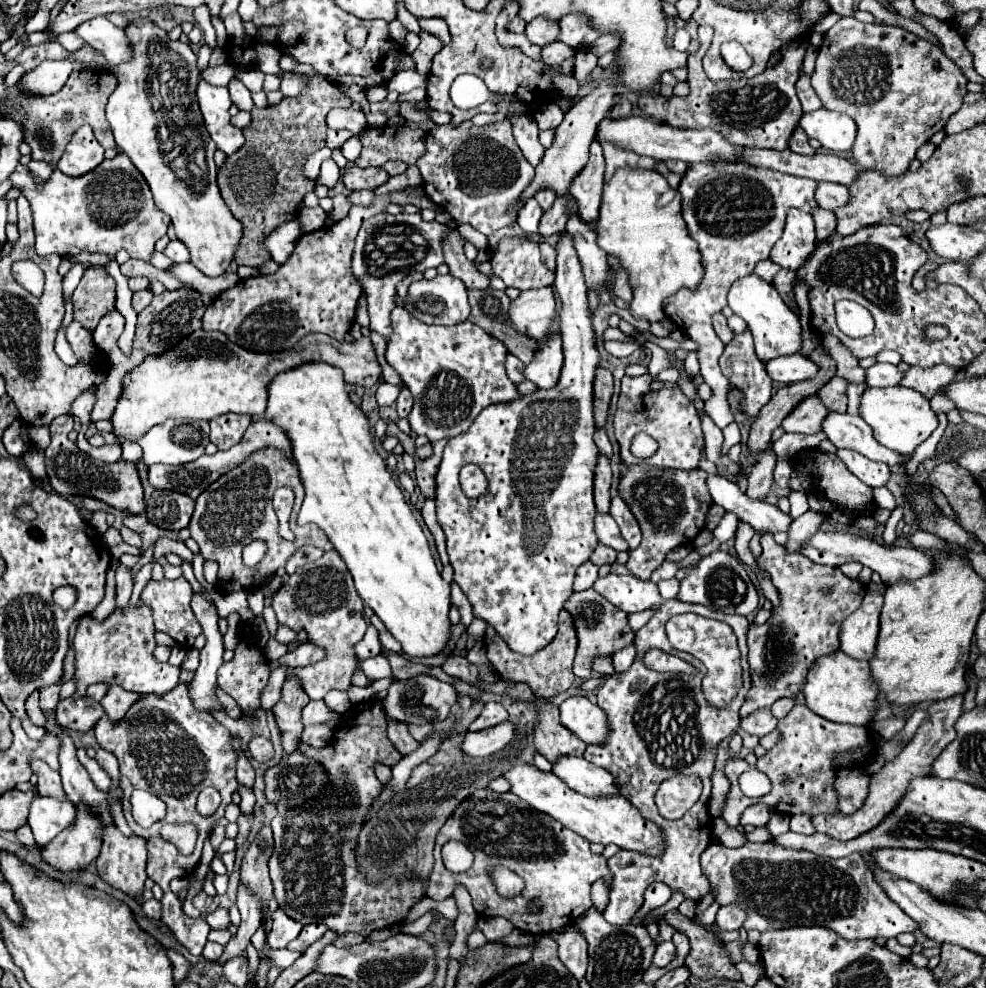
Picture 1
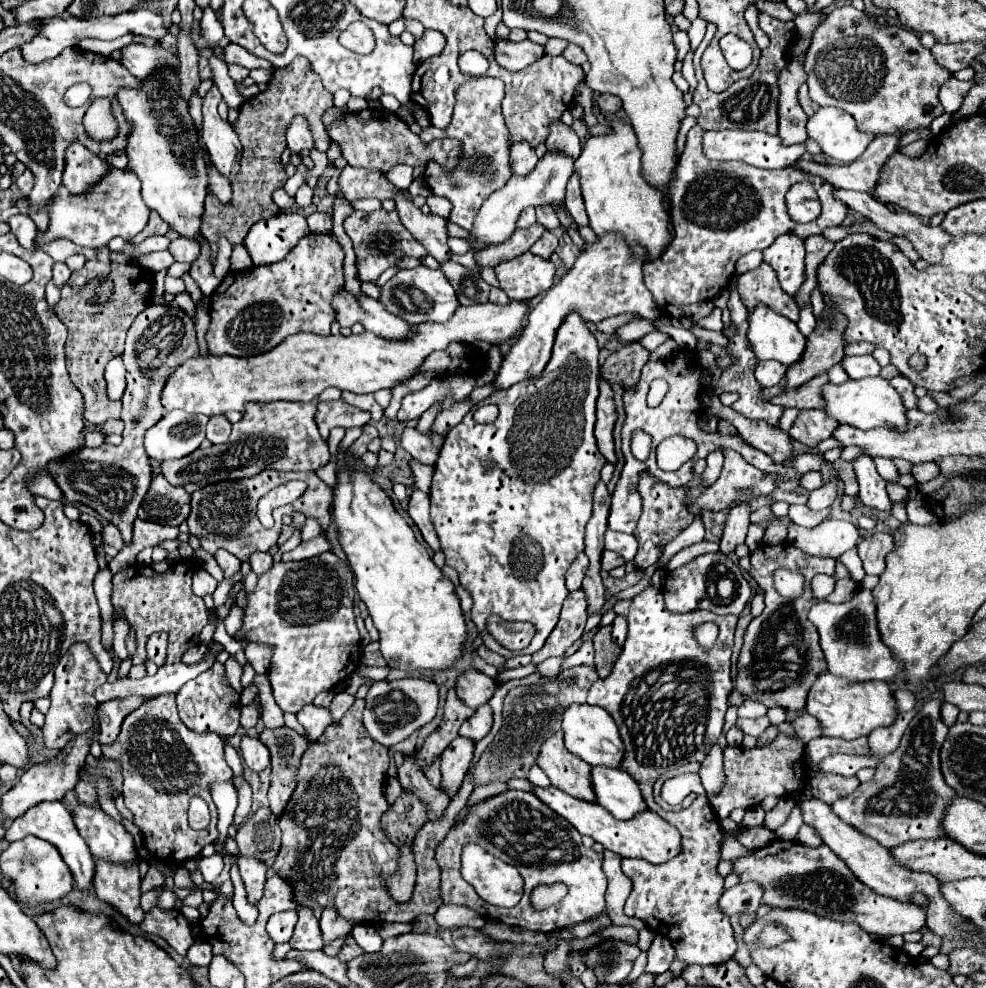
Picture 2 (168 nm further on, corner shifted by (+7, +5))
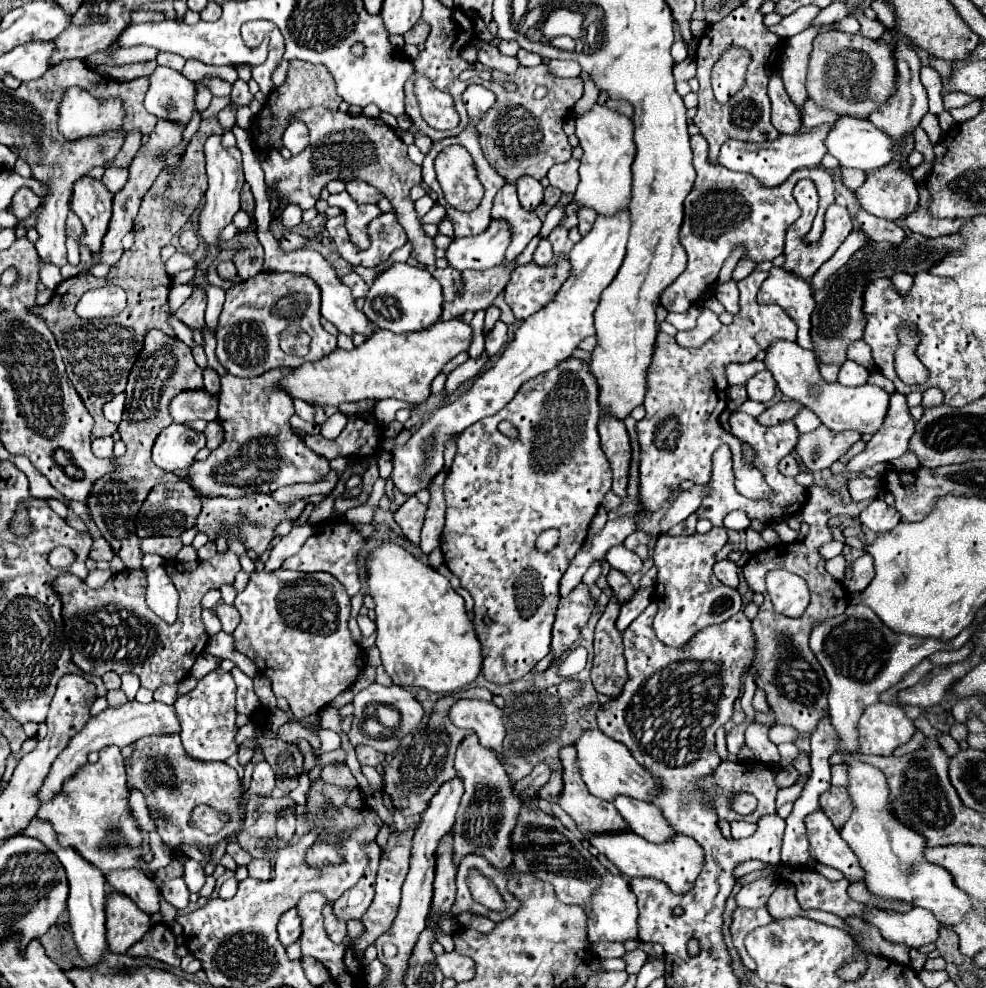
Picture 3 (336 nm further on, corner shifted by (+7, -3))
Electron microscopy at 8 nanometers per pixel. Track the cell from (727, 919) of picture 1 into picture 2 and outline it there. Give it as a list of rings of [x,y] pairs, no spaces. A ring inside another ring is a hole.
[[[737,884],[729,890],[725,890],[719,898],[719,910],[725,916],[733,916],[733,914],[747,914],[747,912],[755,912],[761,904],[761,896],[763,890],[757,884]]]

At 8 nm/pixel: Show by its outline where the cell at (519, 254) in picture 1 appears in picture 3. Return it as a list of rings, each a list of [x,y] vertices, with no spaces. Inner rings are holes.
[[[559,256],[551,266],[537,266],[535,262],[519,266],[505,286],[505,302],[519,320],[525,320],[555,298],[569,274],[571,262],[567,256]]]

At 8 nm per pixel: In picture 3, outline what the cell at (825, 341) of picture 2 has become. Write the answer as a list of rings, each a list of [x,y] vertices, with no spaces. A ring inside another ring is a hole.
[[[907,232],[905,240],[899,246],[893,246],[889,242],[867,242],[863,248],[859,248],[851,260],[841,266],[821,290],[813,290],[817,308],[811,316],[811,336],[815,342],[815,354],[821,362],[827,364],[843,364],[847,360],[847,346],[863,336],[865,330],[865,312],[863,312],[863,294],[867,286],[877,278],[893,278],[895,272],[907,272],[911,276],[919,272],[927,272],[935,264],[939,264],[945,256],[961,250],[963,236],[949,234],[949,236],[937,236],[927,238],[921,234]]]

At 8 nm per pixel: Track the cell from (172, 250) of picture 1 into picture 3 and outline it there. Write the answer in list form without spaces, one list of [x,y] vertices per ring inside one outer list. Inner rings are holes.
[[[185,230],[185,232],[181,234],[181,246],[185,248],[187,254],[191,254],[191,252],[197,248],[197,244],[199,244],[199,238],[195,236],[193,230]]]

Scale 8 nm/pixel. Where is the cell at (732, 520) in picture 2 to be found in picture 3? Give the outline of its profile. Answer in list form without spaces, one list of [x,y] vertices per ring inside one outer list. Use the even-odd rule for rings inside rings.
[[[723,560],[723,562],[717,562],[715,568],[713,568],[715,576],[729,588],[737,588],[739,586],[739,576],[737,576],[737,566],[729,560]]]

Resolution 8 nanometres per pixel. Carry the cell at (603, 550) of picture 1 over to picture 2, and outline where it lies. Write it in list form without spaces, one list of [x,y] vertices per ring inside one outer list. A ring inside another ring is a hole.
[[[603,550],[603,554],[601,554],[601,568],[603,568],[605,572],[609,572],[609,570],[621,566],[621,564],[625,564],[625,560],[623,560],[619,554],[615,554],[615,552],[611,552],[611,550]]]

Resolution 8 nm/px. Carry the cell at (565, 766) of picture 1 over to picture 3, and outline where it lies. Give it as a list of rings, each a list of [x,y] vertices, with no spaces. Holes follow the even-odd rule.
[[[619,796],[619,800],[615,800],[613,804],[617,806],[619,814],[625,818],[629,828],[635,834],[643,836],[647,842],[663,844],[677,834],[673,826],[667,822],[667,818],[663,816],[661,808],[657,808],[655,804],[643,804],[627,796]]]

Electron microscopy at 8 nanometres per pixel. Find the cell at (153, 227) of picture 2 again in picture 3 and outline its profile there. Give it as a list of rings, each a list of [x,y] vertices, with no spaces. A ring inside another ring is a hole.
[[[211,116],[211,118],[203,118],[203,120],[201,120],[199,130],[195,132],[195,136],[193,136],[193,140],[191,140],[191,144],[187,146],[187,152],[185,152],[185,156],[183,156],[183,164],[181,164],[181,168],[179,168],[179,176],[173,176],[173,178],[171,178],[171,176],[167,176],[167,172],[161,172],[161,174],[157,176],[155,184],[151,186],[151,192],[147,192],[147,196],[143,198],[139,216],[137,216],[137,220],[135,220],[135,244],[133,244],[133,248],[127,250],[127,252],[123,254],[123,258],[109,270],[107,276],[95,278],[95,276],[91,276],[91,274],[81,274],[81,276],[75,276],[75,278],[67,278],[67,280],[63,280],[63,282],[55,288],[53,298],[51,298],[51,302],[49,302],[47,306],[31,308],[31,312],[33,312],[35,316],[39,316],[41,320],[47,322],[49,330],[51,330],[51,332],[55,334],[55,338],[59,340],[59,350],[61,350],[61,356],[63,356],[63,360],[65,360],[69,380],[73,382],[77,394],[79,394],[81,400],[85,402],[85,408],[91,412],[91,416],[93,416],[93,420],[95,420],[93,430],[91,430],[95,438],[111,436],[111,434],[115,434],[115,430],[117,430],[115,424],[111,424],[107,418],[103,418],[103,404],[105,404],[109,398],[113,398],[117,393],[121,393],[125,390],[131,364],[128,364],[127,368],[122,370],[121,377],[115,382],[111,392],[99,394],[99,392],[95,392],[97,388],[101,388],[101,386],[113,386],[113,376],[109,376],[107,382],[105,382],[105,378],[99,378],[99,380],[91,378],[91,360],[95,362],[95,358],[103,358],[103,356],[101,356],[101,354],[99,354],[99,356],[97,356],[97,354],[87,354],[87,352],[135,352],[135,358],[137,358],[137,354],[139,354],[141,348],[143,348],[145,334],[147,334],[149,330],[157,328],[157,330],[163,330],[167,336],[173,336],[173,338],[175,338],[175,332],[173,332],[173,328],[169,326],[169,316],[171,316],[171,310],[169,310],[171,278],[169,278],[169,274],[167,274],[167,270],[165,270],[163,260],[159,258],[159,250],[171,242],[171,238],[183,228],[183,224],[189,220],[189,216],[193,214],[193,210],[199,206],[199,200],[203,198],[203,192],[207,190],[203,144],[205,144],[205,140],[207,140],[209,136],[213,136],[213,134],[223,134],[223,132],[227,132],[227,130],[219,124],[217,116]],[[107,284],[123,286],[123,290],[127,292],[127,308],[125,308],[119,316],[115,316],[115,318],[95,318],[95,320],[79,318],[79,316],[75,314],[75,306],[77,306],[81,294],[85,294],[85,292],[91,290],[91,288],[101,288],[101,286],[107,286]]]

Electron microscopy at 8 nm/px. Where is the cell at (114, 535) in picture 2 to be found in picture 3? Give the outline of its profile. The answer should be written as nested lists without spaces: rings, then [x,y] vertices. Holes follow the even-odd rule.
[[[103,538],[95,540],[95,542],[93,542],[93,548],[91,548],[91,552],[89,552],[89,558],[95,560],[95,562],[99,562],[99,560],[109,562],[109,560],[113,558],[113,552],[111,552],[111,546],[107,544],[107,540],[103,540]]]

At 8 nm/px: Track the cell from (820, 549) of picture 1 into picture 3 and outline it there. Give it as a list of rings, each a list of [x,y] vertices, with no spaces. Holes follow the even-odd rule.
[[[831,540],[827,544],[821,546],[821,556],[825,556],[825,560],[831,560],[835,556],[839,556],[839,552],[843,552],[845,544],[843,542],[837,542],[837,540]]]

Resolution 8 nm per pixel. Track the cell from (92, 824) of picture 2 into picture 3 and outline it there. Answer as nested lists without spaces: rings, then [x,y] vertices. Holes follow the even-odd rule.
[[[111,872],[111,876],[107,876],[107,888],[129,896],[149,916],[161,908],[155,882],[141,872]]]

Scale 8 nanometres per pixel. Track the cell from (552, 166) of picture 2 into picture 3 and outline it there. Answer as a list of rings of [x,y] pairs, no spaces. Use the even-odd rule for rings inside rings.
[[[493,220],[487,232],[471,238],[455,238],[447,248],[445,260],[455,270],[487,270],[503,262],[507,240],[511,238],[509,226],[505,222]]]

